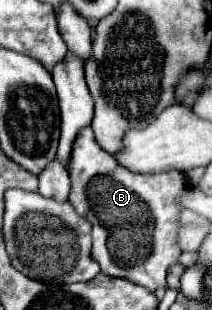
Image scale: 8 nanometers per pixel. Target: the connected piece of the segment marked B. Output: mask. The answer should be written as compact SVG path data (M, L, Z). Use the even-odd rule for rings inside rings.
M83 127L83 131L77 133L67 169L71 179L69 203L95 227L91 231L93 259L99 263L101 271L109 277L129 279L149 291L165 287L167 267L175 265L181 255L175 243L181 209L173 199L189 187L185 179L181 179L183 173L131 173L117 165L113 155L97 147L91 127Z

